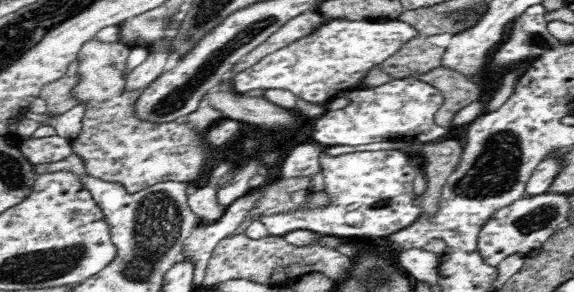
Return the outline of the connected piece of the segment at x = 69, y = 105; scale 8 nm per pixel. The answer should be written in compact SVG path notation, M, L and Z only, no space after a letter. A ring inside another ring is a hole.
M76 72L75 75L65 75L57 81L43 85L40 97L46 101L48 113L54 113L58 116L73 109L78 104L76 97L72 94L72 89L79 78L80 75Z

